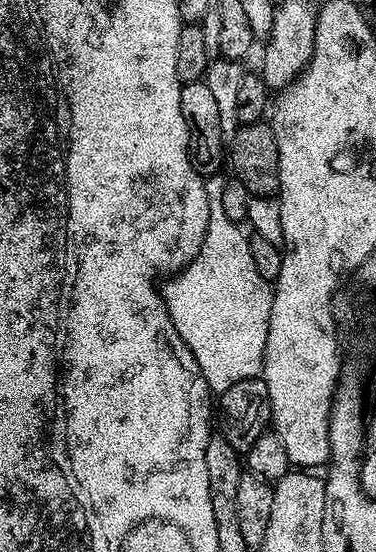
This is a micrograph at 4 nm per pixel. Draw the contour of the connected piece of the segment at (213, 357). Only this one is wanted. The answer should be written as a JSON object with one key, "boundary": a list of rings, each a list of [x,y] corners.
{"boundary":[[[211,173],[205,179],[209,225],[197,257],[161,287],[175,332],[193,353],[212,393],[221,393],[229,385],[237,385],[237,381],[262,376],[265,337],[269,337],[269,313],[275,296],[272,284],[253,265],[248,232],[225,217],[225,209],[221,209],[221,189],[225,182],[221,176]]]}

